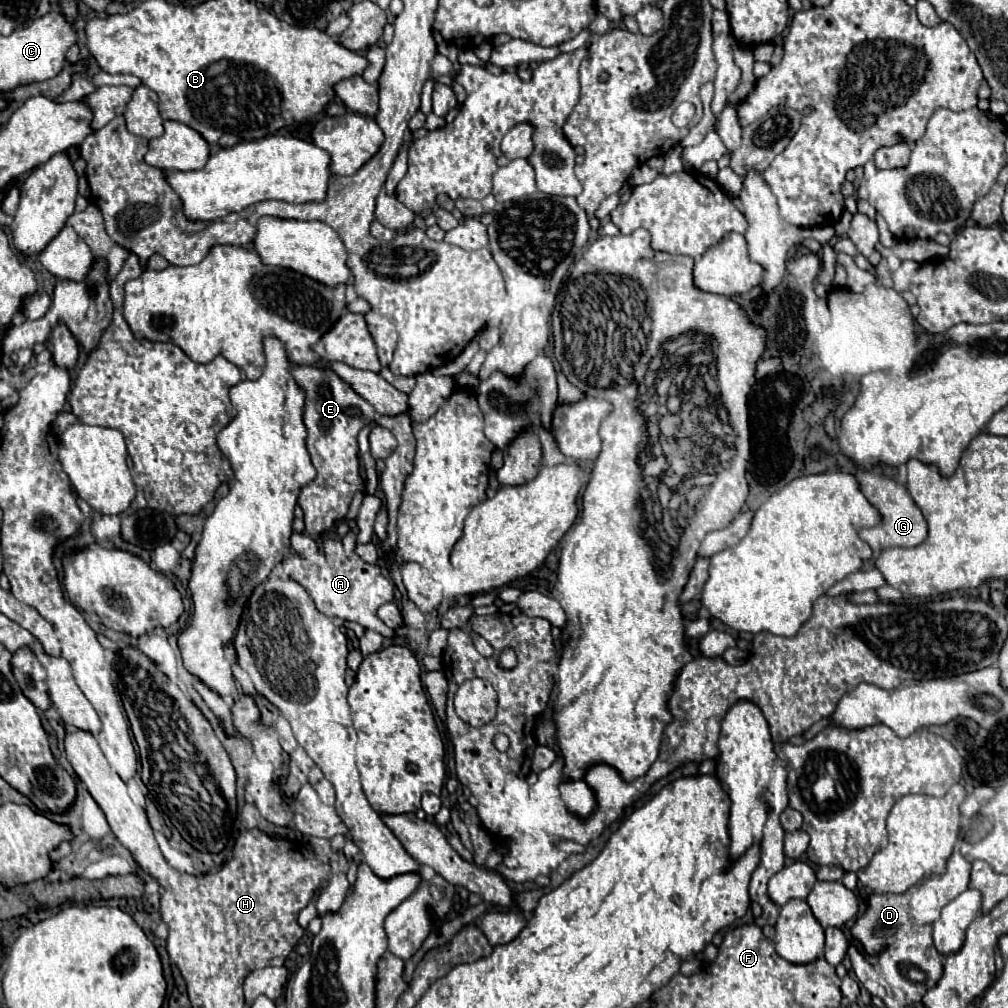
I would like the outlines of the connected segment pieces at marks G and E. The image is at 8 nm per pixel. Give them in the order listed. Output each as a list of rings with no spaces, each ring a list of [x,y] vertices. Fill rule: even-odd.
[[[859,471],[859,473],[855,473],[855,475],[857,475],[857,479],[861,481],[861,491],[863,491],[863,493],[869,497],[869,501],[875,503],[875,505],[879,507],[879,511],[883,513],[881,525],[859,531],[859,537],[861,537],[875,553],[885,551],[885,549],[891,549],[891,547],[917,547],[917,545],[921,545],[921,543],[927,539],[927,523],[921,510],[913,500],[909,501],[909,491],[907,491],[907,499],[905,499],[905,497],[903,497],[905,491],[903,491],[903,489],[897,489],[897,487],[903,487],[903,485],[899,485],[899,483],[895,483],[893,479],[887,479],[887,477],[883,477],[883,475],[877,475],[877,473]]]
[[[295,365],[293,377],[307,393],[303,423],[307,427],[307,449],[313,467],[317,469],[313,483],[301,489],[299,505],[305,513],[305,533],[317,535],[341,521],[349,511],[353,495],[365,491],[365,479],[359,471],[357,433],[369,421],[373,421],[375,409],[361,395],[357,395],[353,387],[347,385],[335,371],[321,365]]]

